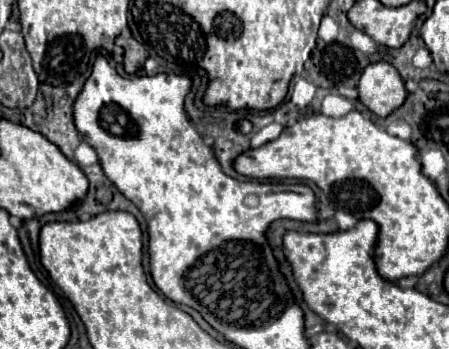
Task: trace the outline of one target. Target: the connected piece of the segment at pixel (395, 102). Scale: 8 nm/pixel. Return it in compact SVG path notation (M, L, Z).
M388 62L368 64L358 82L360 102L380 118L390 116L406 100L404 82Z

